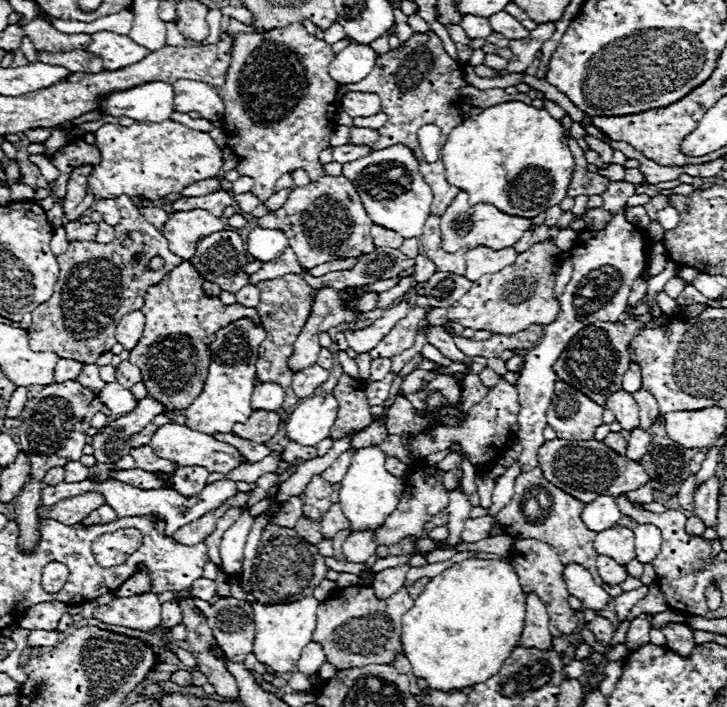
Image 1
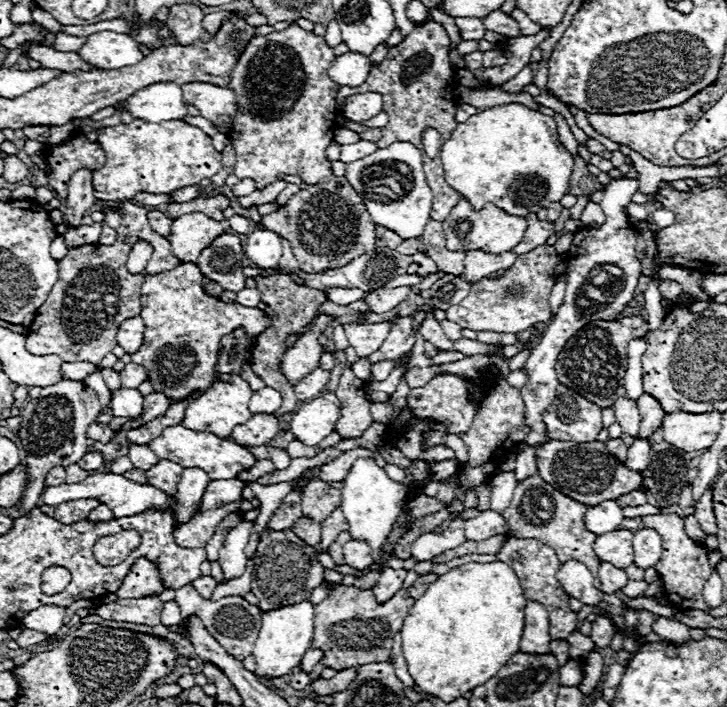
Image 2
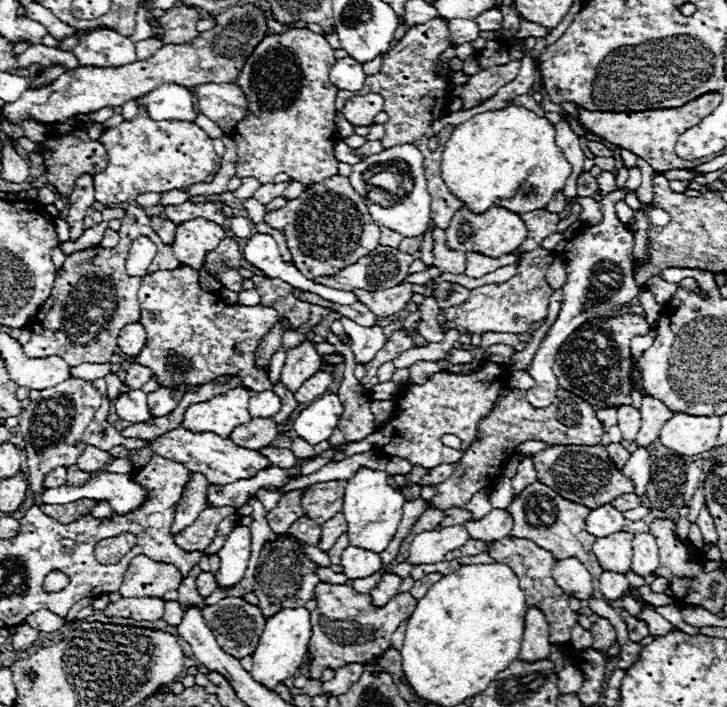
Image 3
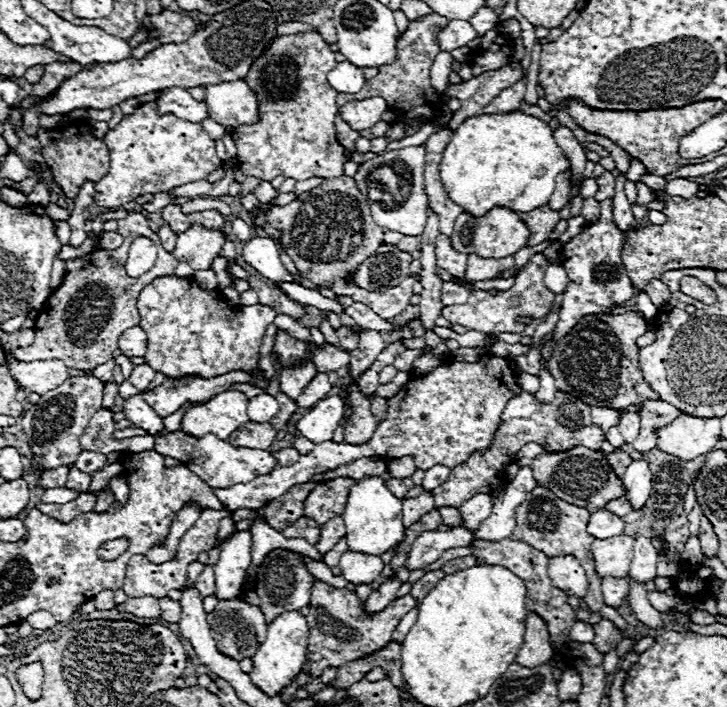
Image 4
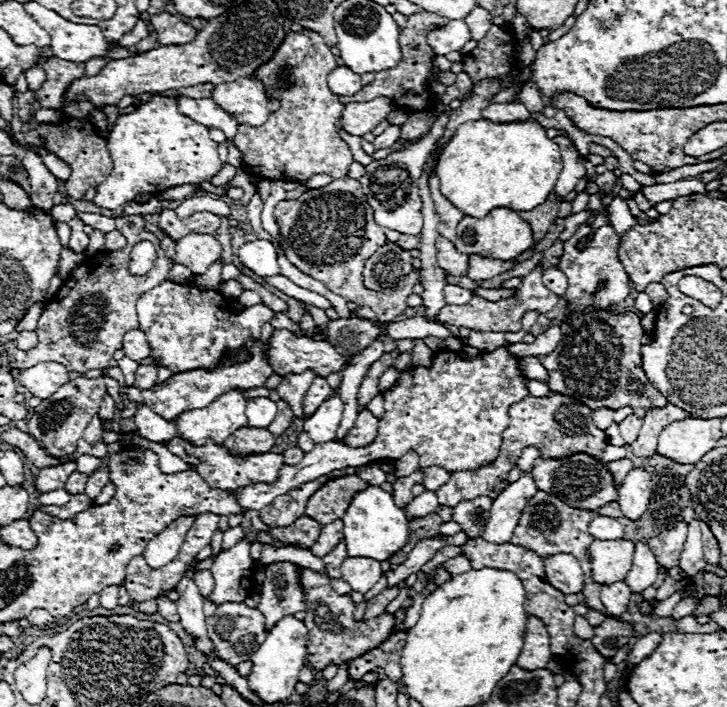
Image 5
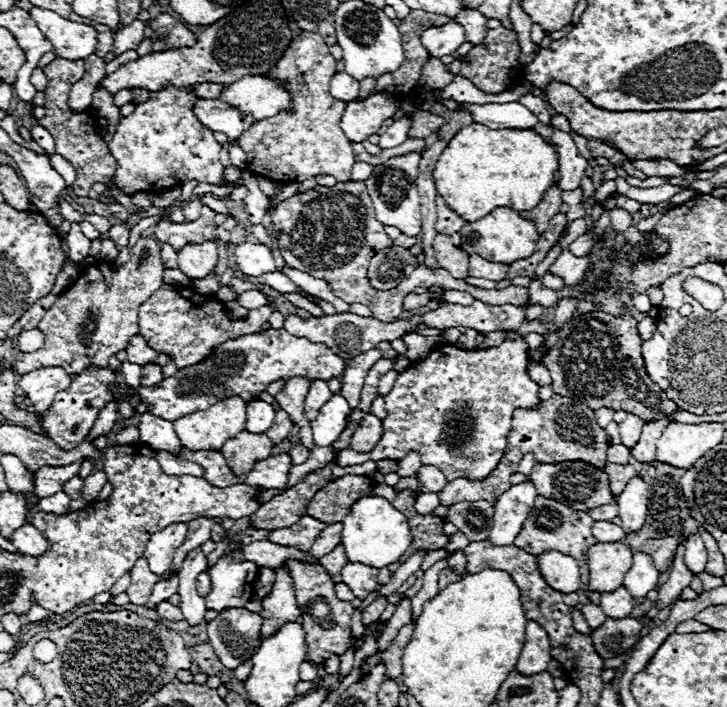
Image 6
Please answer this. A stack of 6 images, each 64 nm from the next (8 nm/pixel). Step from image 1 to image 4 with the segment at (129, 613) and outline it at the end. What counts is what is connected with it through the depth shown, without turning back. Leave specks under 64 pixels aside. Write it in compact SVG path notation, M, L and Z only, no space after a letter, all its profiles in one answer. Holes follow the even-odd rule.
M128 598L124 604L118 606L118 610L122 612L132 612L136 616L144 616L144 618L156 618L162 614L158 600L156 598Z

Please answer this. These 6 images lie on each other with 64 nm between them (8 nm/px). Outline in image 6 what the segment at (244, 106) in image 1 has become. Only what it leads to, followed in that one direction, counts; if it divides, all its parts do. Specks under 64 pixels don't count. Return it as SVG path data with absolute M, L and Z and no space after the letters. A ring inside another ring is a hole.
M302 32L290 42L278 66L274 66L268 76L288 80L294 108L258 122L252 130L248 130L248 134L240 136L240 148L248 156L246 168L250 172L284 182L302 182L324 174L334 176L340 182L350 180L356 158L352 152L352 142L348 142L338 126L346 104L330 94L330 80L334 74L336 60L328 52L322 36Z

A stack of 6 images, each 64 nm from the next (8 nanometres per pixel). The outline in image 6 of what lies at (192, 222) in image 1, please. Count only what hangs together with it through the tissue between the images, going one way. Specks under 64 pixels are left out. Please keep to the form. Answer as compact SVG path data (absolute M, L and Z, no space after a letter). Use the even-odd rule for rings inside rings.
M208 240L204 244L188 244L178 252L178 268L190 280L206 278L218 262L218 246Z

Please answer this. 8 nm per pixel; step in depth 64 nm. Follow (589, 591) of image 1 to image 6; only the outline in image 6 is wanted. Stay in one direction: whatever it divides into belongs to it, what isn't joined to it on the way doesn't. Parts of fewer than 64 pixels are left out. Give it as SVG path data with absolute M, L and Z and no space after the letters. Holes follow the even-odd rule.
M548 550L538 554L538 566L540 566L540 574L554 590L568 594L580 588L580 568L572 556L560 554L556 550Z

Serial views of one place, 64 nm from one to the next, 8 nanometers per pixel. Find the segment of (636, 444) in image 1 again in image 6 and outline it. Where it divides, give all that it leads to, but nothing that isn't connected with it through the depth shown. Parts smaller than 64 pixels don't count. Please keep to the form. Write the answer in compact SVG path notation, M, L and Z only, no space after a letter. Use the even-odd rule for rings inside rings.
M638 476L628 482L626 490L618 498L618 516L622 520L622 530L626 534L638 532L644 526L648 512L648 488Z

